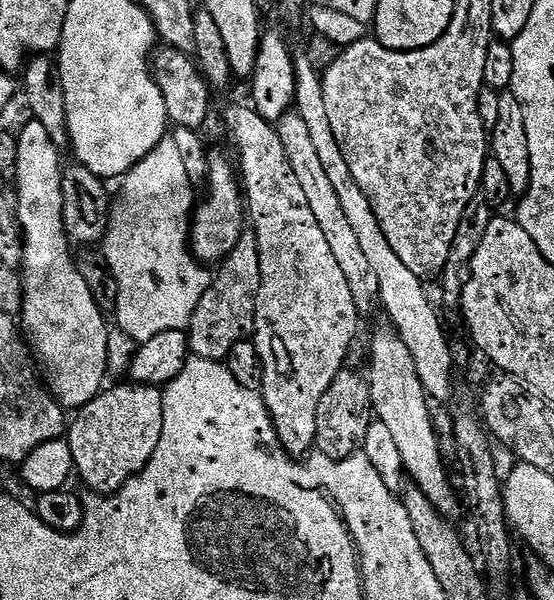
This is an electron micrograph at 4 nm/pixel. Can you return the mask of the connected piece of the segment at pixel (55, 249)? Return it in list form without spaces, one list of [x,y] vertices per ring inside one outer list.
[[[32,118],[26,119],[25,129],[17,136],[17,213],[21,231],[25,235],[23,283],[25,285],[25,310],[23,332],[35,353],[36,363],[43,373],[44,383],[54,398],[66,410],[80,410],[106,387],[105,375],[109,372],[109,328],[105,325],[106,313],[96,304],[87,282],[84,281],[78,261],[73,260],[71,243],[63,218],[63,163],[59,145],[47,134],[47,126]]]

